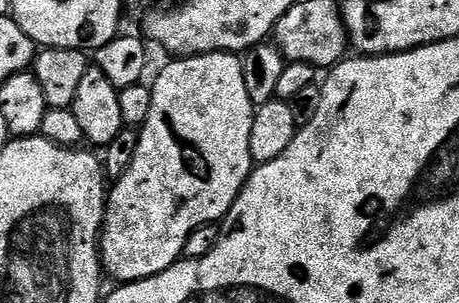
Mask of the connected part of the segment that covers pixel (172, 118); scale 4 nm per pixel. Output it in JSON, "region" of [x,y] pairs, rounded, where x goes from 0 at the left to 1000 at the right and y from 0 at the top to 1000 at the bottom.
{"region":[[[512,175],[386,188],[368,218],[351,224],[349,248],[342,251],[340,271],[329,274],[329,290],[327,383],[318,383],[312,416],[303,419],[305,459],[301,488],[292,502],[292,528],[283,528],[277,568],[242,604],[227,673],[227,739],[218,749],[218,875],[233,914],[237,904],[240,914],[255,917],[251,927],[261,937],[298,931],[349,904],[381,865],[394,861],[414,766],[423,766],[434,746],[477,736],[510,673],[514,650],[523,644],[525,620],[540,604],[540,587],[553,558],[545,515],[545,422],[553,409],[553,353],[545,330],[545,304],[536,304],[536,264],[527,264],[527,201]]]}

